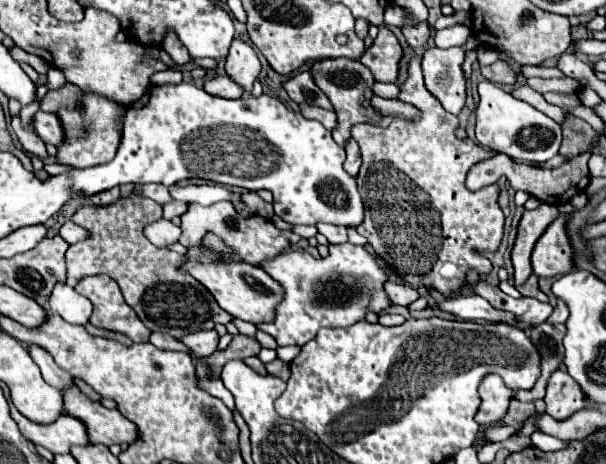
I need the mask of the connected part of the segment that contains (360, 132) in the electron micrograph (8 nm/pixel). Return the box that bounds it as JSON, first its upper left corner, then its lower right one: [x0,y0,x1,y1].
[351,59,505,297]

